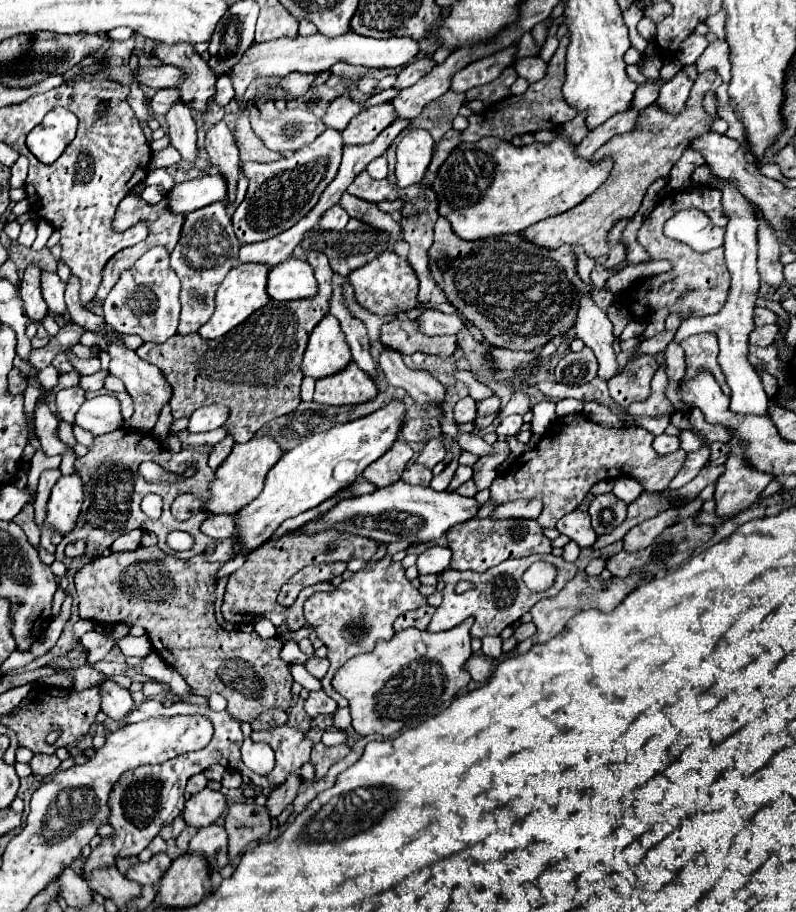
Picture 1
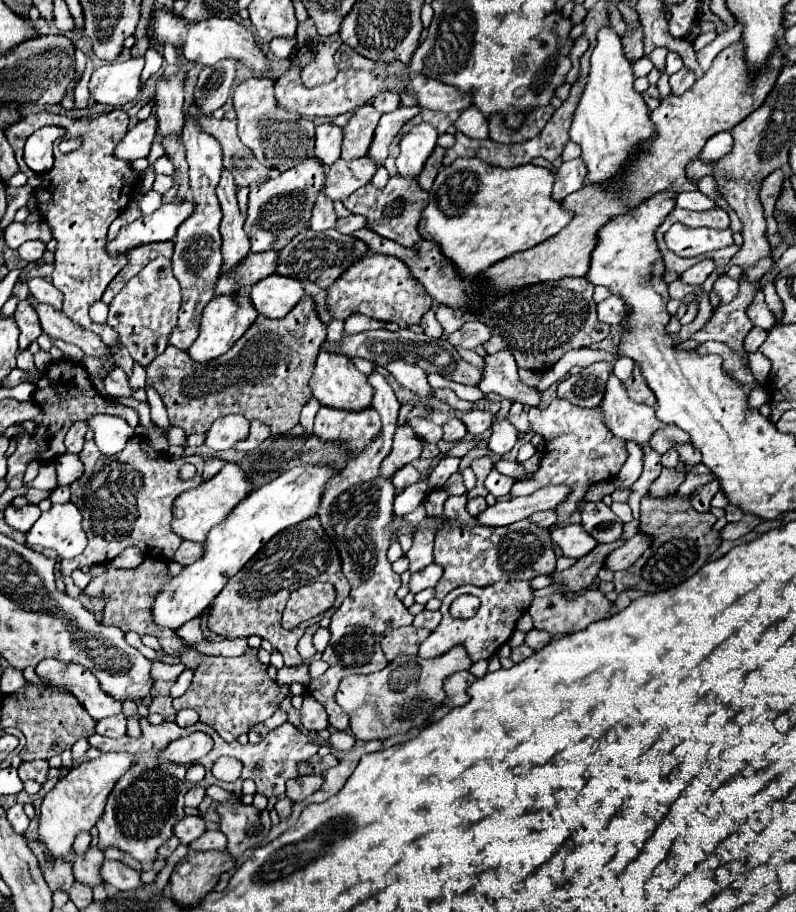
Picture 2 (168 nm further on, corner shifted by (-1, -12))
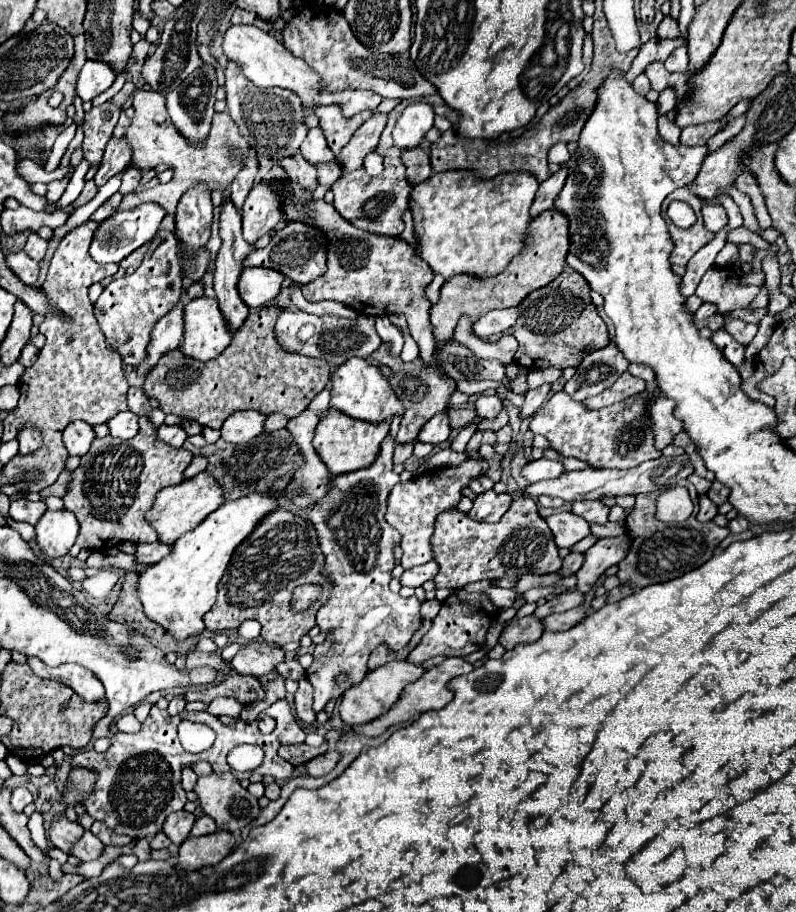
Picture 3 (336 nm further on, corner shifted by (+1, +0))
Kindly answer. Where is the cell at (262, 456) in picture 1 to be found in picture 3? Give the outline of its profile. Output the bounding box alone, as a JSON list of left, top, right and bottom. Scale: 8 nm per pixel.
[147,471,223,545]

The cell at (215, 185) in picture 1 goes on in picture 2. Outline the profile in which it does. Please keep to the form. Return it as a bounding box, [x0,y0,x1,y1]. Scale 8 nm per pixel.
[107,201,193,255]

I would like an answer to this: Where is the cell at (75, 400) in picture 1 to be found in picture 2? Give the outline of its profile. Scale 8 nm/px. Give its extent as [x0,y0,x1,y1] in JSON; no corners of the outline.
[65,421,87,453]

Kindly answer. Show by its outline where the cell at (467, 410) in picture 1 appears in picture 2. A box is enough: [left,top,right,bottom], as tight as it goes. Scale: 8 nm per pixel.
[443,419,467,441]

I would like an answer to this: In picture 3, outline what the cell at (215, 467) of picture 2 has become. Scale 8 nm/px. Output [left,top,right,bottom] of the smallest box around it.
[183,455,207,479]

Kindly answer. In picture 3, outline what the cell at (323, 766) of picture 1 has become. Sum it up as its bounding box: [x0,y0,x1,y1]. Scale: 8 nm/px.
[279,743,327,769]

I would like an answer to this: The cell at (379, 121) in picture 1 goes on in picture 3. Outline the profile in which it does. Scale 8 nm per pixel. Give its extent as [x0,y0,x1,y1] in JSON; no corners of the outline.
[315,105,371,155]

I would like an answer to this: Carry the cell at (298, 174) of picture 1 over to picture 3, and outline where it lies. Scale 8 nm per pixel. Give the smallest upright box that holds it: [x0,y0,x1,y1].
[241,183,281,243]

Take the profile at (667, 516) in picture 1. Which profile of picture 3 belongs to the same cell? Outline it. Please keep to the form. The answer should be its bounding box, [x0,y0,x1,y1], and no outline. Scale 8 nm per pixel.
[577,533,631,593]

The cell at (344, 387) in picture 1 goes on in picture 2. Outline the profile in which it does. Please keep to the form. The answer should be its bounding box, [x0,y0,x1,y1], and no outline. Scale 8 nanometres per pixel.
[313,405,379,457]

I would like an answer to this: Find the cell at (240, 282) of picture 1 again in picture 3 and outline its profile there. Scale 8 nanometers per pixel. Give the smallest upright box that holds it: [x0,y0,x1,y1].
[181,297,231,361]

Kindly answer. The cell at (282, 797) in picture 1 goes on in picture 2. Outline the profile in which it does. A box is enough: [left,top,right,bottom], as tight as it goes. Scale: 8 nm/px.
[285,775,323,803]

